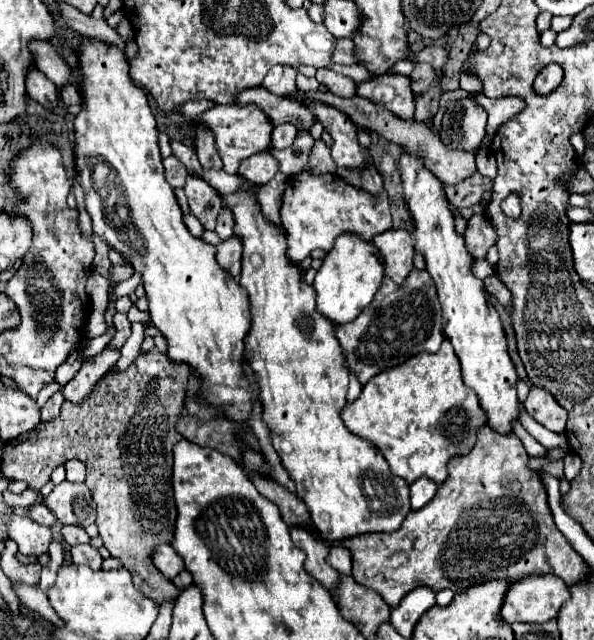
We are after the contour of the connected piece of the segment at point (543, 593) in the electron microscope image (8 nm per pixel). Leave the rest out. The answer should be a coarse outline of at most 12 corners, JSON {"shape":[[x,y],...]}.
{"shape":[[552,574],[506,590],[504,622],[548,622],[570,598]]}

